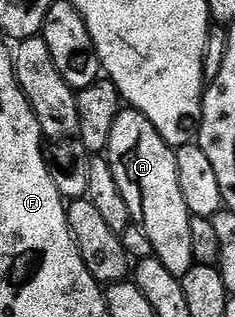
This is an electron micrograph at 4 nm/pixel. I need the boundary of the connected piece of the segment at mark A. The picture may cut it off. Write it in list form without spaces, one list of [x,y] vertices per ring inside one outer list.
[[[134,110],[120,111],[117,122],[113,122],[113,134],[109,134],[109,146],[105,153],[113,178],[117,178],[117,190],[129,206],[132,221],[149,238],[154,259],[169,270],[169,274],[182,278],[189,274],[195,264],[193,245],[190,244],[189,222],[192,214],[185,206],[181,194],[181,182],[177,182],[176,149],[170,148],[161,134],[145,118],[145,114]]]

